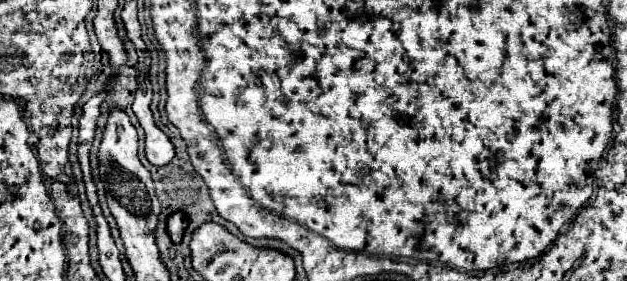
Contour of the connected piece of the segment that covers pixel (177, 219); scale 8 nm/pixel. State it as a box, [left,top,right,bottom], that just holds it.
[168,212,188,244]

